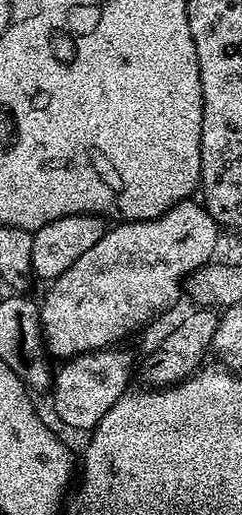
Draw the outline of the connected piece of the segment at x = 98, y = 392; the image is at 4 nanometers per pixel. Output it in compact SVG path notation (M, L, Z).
M122 348L86 350L67 358L57 367L52 378L54 414L70 430L93 431L104 420L104 416L116 404L116 400L127 393L130 382L130 358Z

